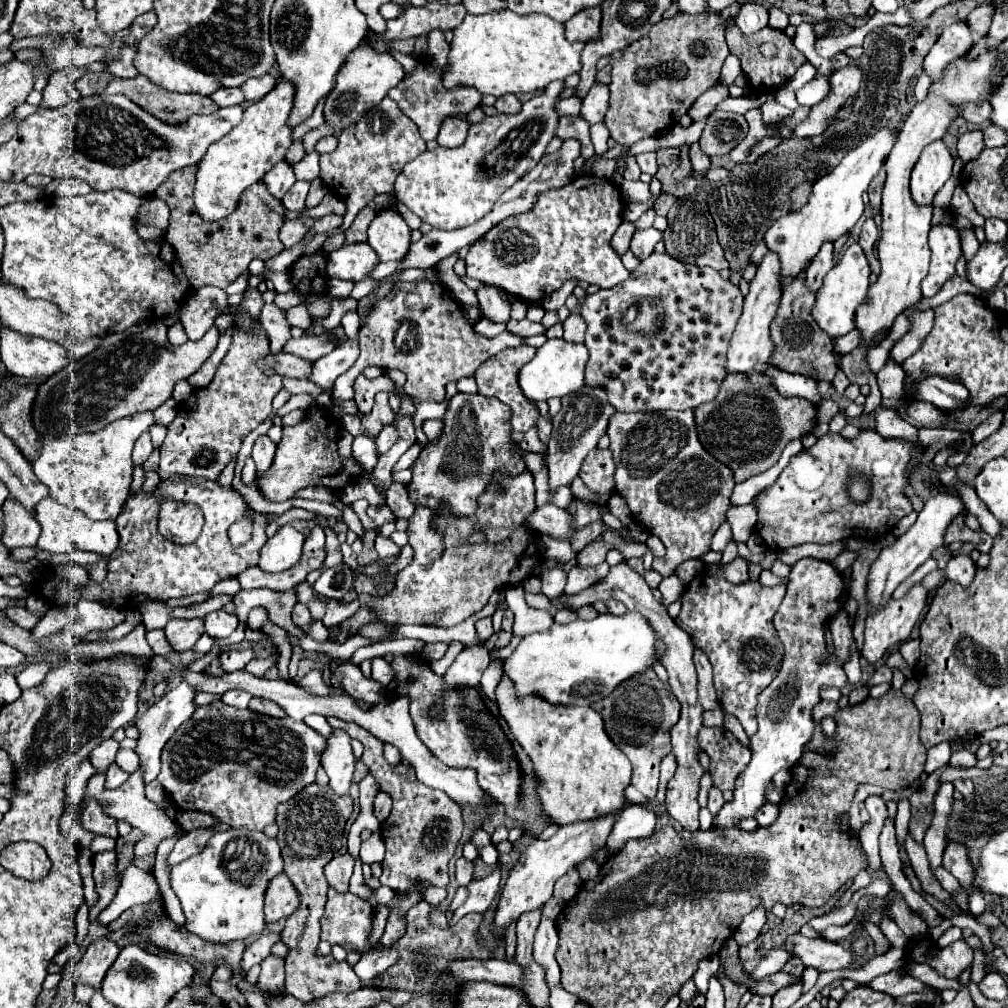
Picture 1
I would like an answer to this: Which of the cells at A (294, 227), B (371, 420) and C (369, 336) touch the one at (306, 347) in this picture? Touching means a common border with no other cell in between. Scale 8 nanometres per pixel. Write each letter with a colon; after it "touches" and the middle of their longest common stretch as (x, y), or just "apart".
A: apart
B: apart
C: apart

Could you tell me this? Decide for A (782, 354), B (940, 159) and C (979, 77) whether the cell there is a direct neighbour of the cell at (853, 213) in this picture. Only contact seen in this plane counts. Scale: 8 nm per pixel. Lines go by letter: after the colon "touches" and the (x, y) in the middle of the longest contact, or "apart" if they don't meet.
A: touches (792, 280)
B: apart
C: touches (890, 150)

